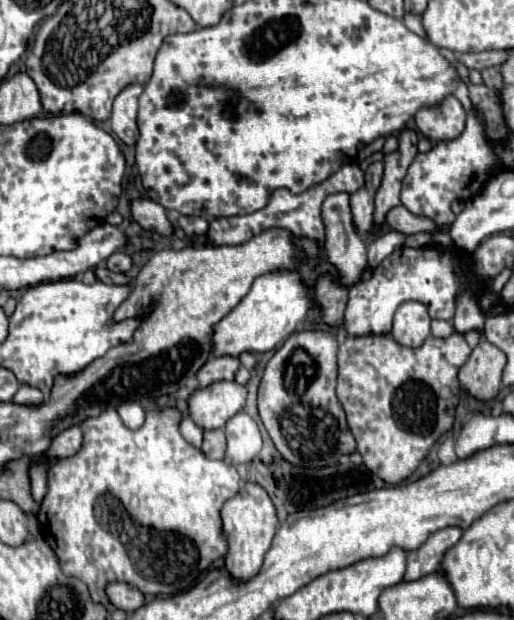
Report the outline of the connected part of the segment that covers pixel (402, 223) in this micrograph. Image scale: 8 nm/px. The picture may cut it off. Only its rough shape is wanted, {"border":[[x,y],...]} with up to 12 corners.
{"border":[[405,206],[389,210],[387,224],[401,234],[433,232],[431,218],[419,218]]}

